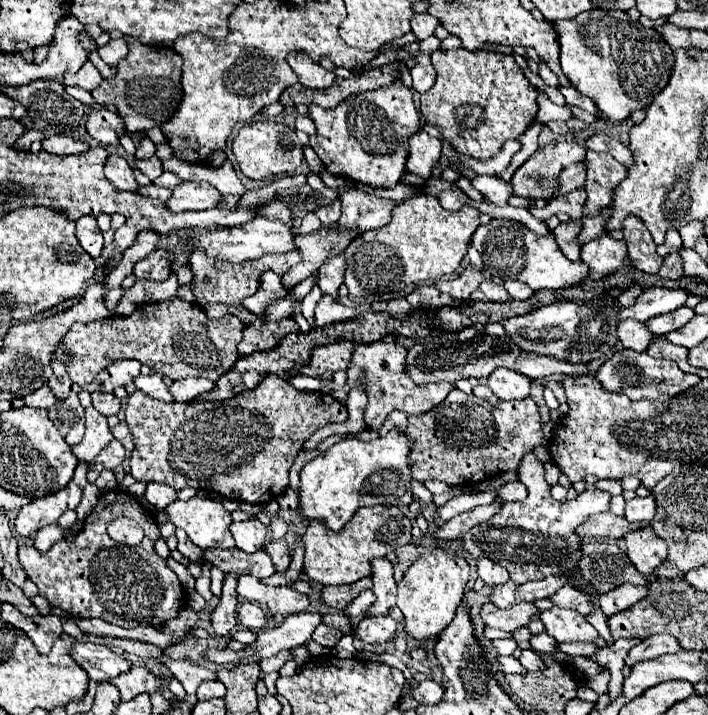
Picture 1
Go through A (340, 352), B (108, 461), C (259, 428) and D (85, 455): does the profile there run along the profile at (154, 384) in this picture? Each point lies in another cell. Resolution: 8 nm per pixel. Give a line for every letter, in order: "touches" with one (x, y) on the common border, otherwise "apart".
A: apart
B: apart
C: touches (153, 397)
D: apart

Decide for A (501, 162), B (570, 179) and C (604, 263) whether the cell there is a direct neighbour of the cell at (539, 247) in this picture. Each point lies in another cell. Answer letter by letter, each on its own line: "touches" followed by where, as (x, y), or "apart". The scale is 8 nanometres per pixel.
A: apart
B: apart
C: touches (585, 264)

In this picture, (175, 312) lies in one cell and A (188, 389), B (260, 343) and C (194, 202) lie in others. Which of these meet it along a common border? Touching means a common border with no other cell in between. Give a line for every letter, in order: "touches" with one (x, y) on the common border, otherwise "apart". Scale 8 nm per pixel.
A: touches (196, 376)
B: touches (239, 342)
C: apart

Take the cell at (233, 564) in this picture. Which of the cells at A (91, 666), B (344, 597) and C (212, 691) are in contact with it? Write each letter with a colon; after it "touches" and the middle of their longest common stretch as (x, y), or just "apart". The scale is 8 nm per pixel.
A: apart
B: apart
C: apart

